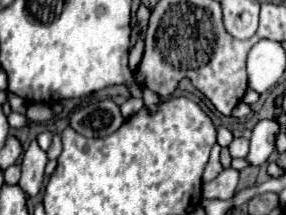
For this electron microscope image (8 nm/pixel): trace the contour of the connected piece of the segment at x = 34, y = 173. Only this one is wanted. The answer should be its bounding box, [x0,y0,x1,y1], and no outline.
[21,140,47,196]

